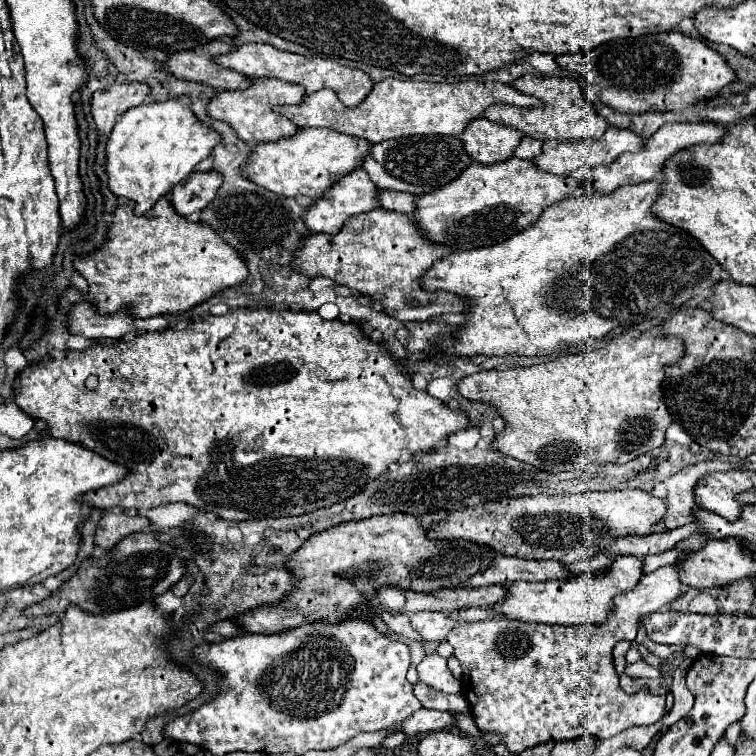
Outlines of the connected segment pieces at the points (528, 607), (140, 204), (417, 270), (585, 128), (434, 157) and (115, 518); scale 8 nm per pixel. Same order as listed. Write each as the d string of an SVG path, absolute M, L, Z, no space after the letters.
M617 557L613 565L601 575L581 573L567 581L543 581L529 583L519 581L509 585L509 595L501 605L493 609L507 619L519 619L527 623L549 623L549 625L601 625L613 611L617 595L631 591L643 577L643 561L637 557Z
M189 95L131 107L113 127L107 141L109 189L117 197L135 201L135 213L143 215L167 195L173 185L185 179L197 163L209 157L217 143L221 143L221 133L197 121Z
M375 209L355 219L349 219L337 235L313 233L299 247L295 269L313 277L329 277L343 283L363 295L369 295L379 303L391 317L399 321L427 321L445 313L465 313L469 303L465 297L453 295L449 291L427 291L421 287L421 275L427 269L451 255L451 247L439 245L415 227L411 215L399 211Z
M525 75L513 83L521 93L533 95L545 103L545 107L535 109L521 109L521 107L503 107L498 104L491 105L483 117L515 127L523 131L527 137L535 137L541 141L547 139L587 139L587 137L601 137L607 131L607 121L595 113L595 109L585 99L579 83L575 79L559 79L559 77L539 77L539 75Z
M419 135L419 137L387 139L373 145L371 155L363 161L363 169L379 189L425 195L457 179L471 163L473 159L465 151L461 137Z
M105 513L103 519L99 521L97 533L95 533L95 543L107 551L111 551L123 537L131 533L145 531L151 525L147 517L141 515L115 515L115 513Z

